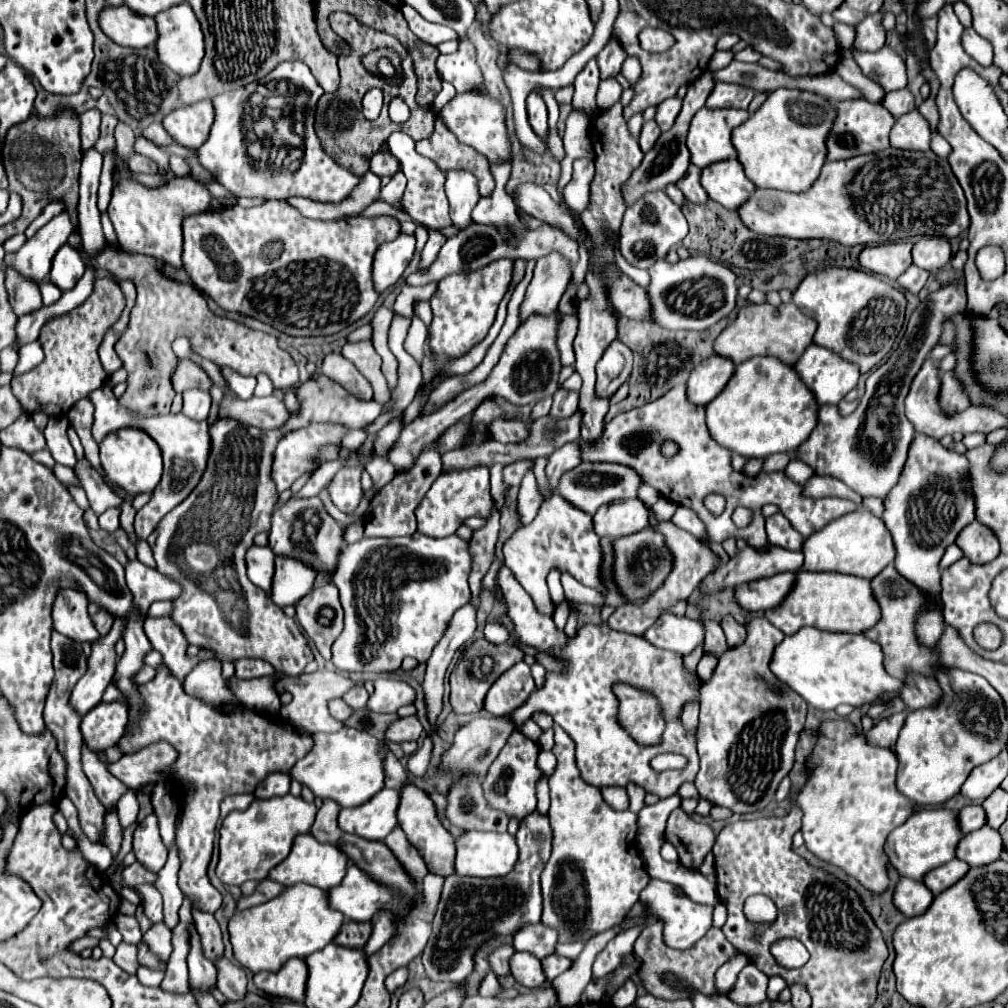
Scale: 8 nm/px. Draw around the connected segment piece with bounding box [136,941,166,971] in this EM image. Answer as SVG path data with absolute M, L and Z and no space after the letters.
M140 941L136 947L138 947L138 963L140 963L140 965L150 967L150 969L166 971L166 963L164 963L156 953L152 953L152 949L150 949L144 941Z

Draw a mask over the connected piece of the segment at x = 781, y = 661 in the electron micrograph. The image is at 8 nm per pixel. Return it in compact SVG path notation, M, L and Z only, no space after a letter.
M802 627L798 633L784 637L774 649L770 671L806 703L820 711L830 711L842 703L860 707L864 703L874 703L884 691L900 691L903 682L888 677L882 659L880 645L864 635Z

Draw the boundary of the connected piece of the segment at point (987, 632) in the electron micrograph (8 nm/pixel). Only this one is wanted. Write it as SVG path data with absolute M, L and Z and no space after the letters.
M978 625L976 627L976 641L984 649L996 649L1000 645L1000 631L994 625Z

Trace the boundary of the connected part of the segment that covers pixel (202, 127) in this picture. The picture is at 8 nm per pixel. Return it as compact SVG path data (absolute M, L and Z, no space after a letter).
M200 101L196 105L178 107L168 113L162 121L168 135L186 149L198 149L210 133L210 125L214 121L212 101Z

